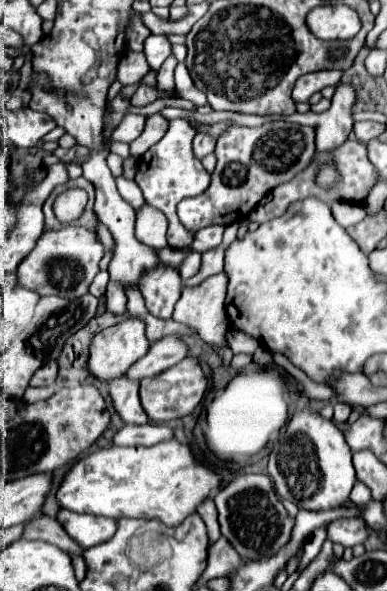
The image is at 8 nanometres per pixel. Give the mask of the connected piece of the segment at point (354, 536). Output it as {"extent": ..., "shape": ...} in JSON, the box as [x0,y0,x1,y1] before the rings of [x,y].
{"extent":[326,519,368,547],"shape":[[[338,519],[326,527],[326,535],[332,543],[354,547],[358,543],[364,543],[364,539],[368,537],[368,529],[362,519]]]}

